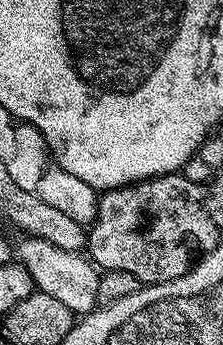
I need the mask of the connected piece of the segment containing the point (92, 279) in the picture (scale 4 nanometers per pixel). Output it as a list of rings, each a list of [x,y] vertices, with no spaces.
[[[23,236],[21,240],[16,245],[16,257],[26,268],[28,275],[32,275],[35,290],[52,295],[70,308],[74,315],[85,315],[99,308],[97,285],[100,273],[89,256],[81,252],[64,251],[39,237]]]

